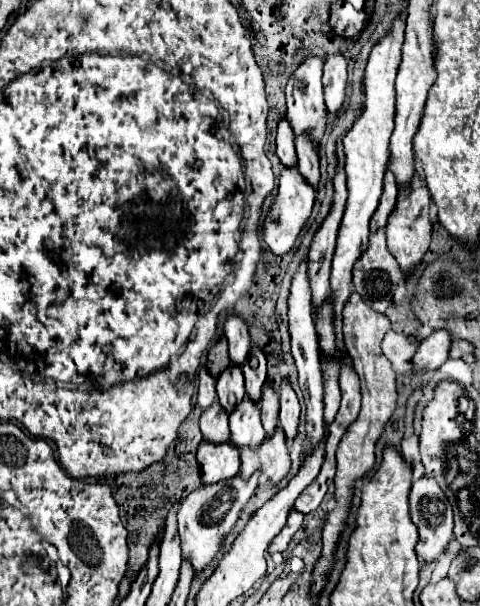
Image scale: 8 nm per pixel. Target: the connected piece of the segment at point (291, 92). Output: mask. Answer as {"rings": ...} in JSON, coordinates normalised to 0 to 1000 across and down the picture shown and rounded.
{"rings":[[[640,92],[627,109],[610,119],[610,125],[602,129],[598,142],[594,142],[594,165],[598,165],[598,195],[610,208],[615,221],[631,221],[640,218],[648,224],[648,231],[656,238],[669,234],[673,218],[677,218],[677,205],[681,205],[681,175],[673,168],[673,96],[665,92]]]}

